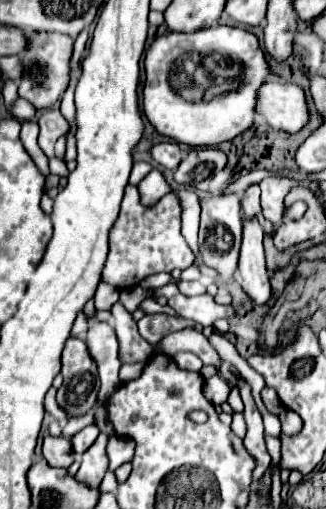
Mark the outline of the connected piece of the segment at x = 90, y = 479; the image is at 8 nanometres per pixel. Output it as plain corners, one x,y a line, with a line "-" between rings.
101,432
99,438
95,440
95,444
81,456
81,468
75,474
75,478
79,482
85,482
93,488
99,488
99,484
101,484
105,472
107,472
107,466
109,466
107,442
109,442
111,436
113,436
113,432
111,434

